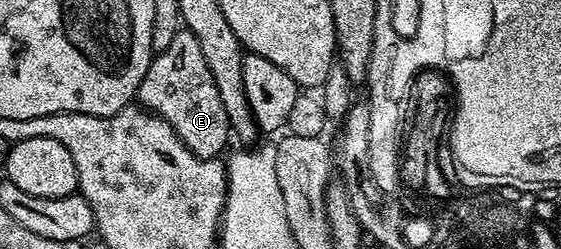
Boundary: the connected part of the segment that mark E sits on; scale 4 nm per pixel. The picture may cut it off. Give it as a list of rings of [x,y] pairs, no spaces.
[[[178,30],[167,48],[154,53],[147,76],[143,76],[143,84],[137,89],[136,101],[150,114],[157,114],[171,124],[175,136],[179,136],[195,156],[221,158],[226,153],[229,138],[231,142],[227,108],[223,108],[223,100],[219,100],[219,88],[215,88],[215,79],[211,77],[211,68],[207,68],[199,40],[195,40],[189,30]]]

